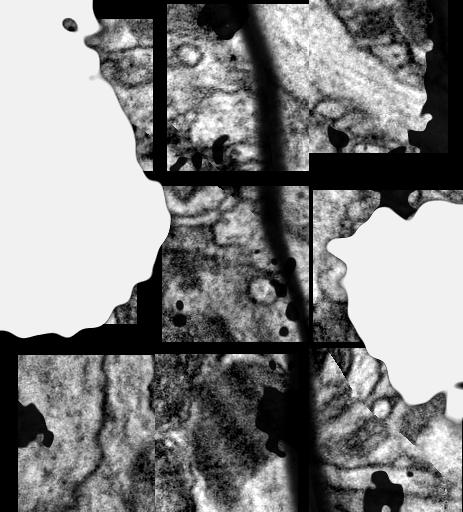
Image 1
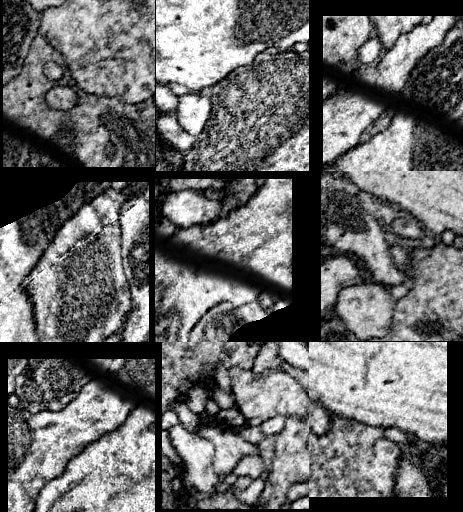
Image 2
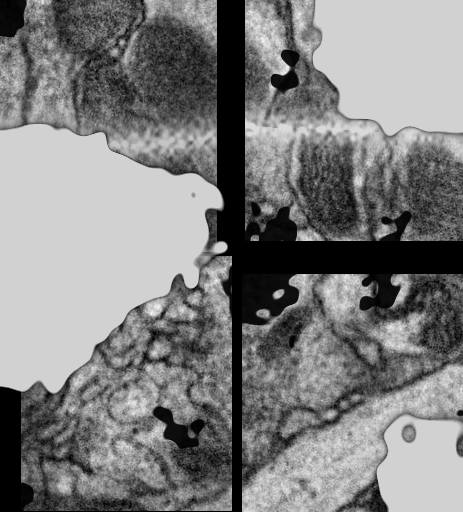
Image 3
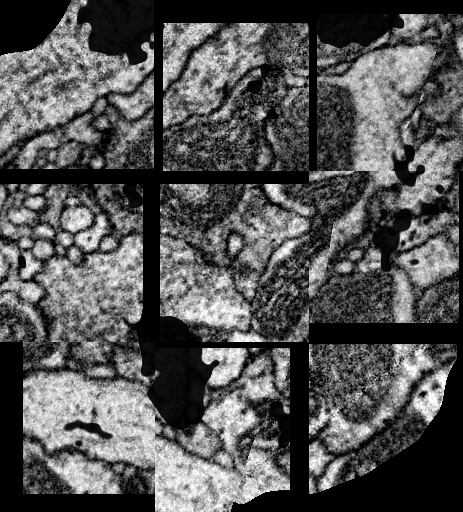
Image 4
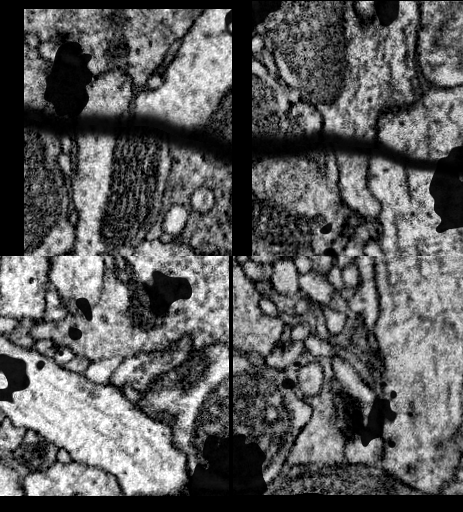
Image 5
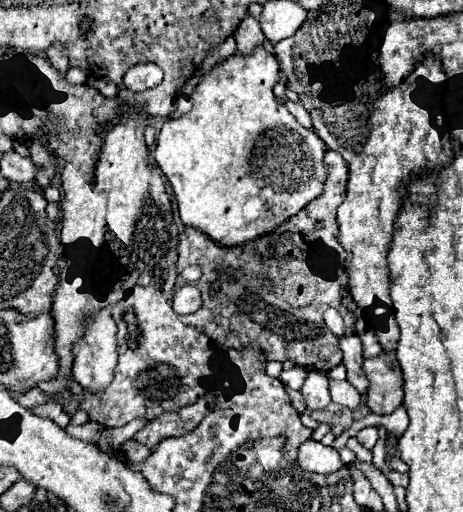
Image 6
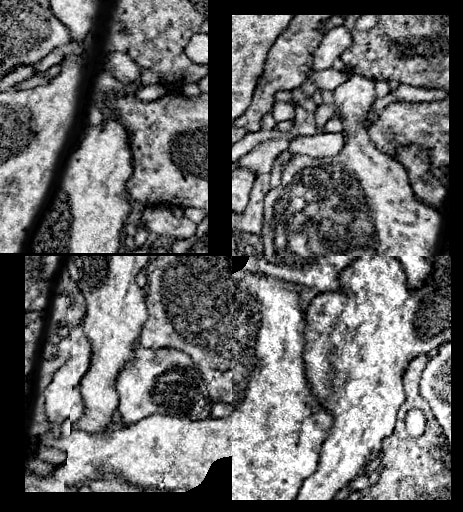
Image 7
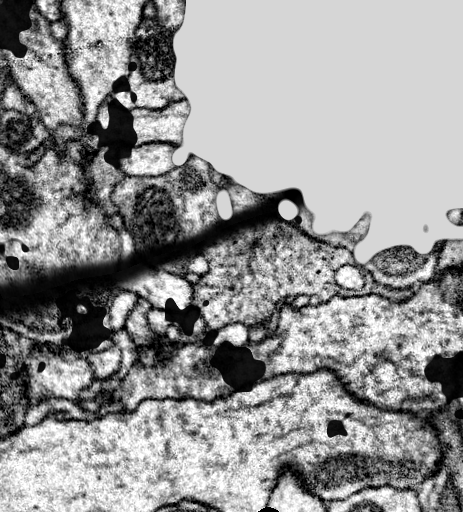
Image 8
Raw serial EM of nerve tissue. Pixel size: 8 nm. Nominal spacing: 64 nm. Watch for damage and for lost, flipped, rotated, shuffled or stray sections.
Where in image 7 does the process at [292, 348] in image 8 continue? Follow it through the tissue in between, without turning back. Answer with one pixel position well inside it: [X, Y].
[361, 340]

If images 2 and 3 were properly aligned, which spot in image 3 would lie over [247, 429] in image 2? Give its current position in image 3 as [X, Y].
[143, 353]

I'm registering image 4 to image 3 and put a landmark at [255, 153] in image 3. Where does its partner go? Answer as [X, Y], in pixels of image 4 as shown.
[267, 216]

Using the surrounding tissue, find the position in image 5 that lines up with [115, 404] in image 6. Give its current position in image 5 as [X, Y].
[102, 338]

